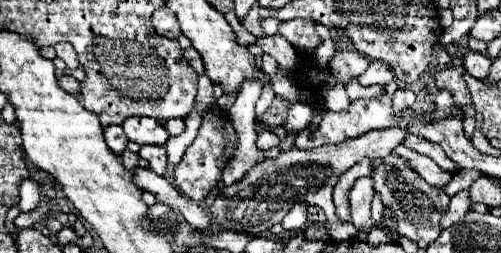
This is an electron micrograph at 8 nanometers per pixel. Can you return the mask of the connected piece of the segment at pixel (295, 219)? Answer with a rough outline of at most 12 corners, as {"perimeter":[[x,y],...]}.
{"perimeter":[[304,202],[284,216],[286,230],[302,230],[306,226]]}

